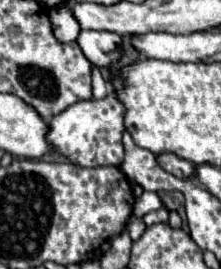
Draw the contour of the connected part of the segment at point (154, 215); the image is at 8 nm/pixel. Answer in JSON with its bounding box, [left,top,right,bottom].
[140,208,168,228]

